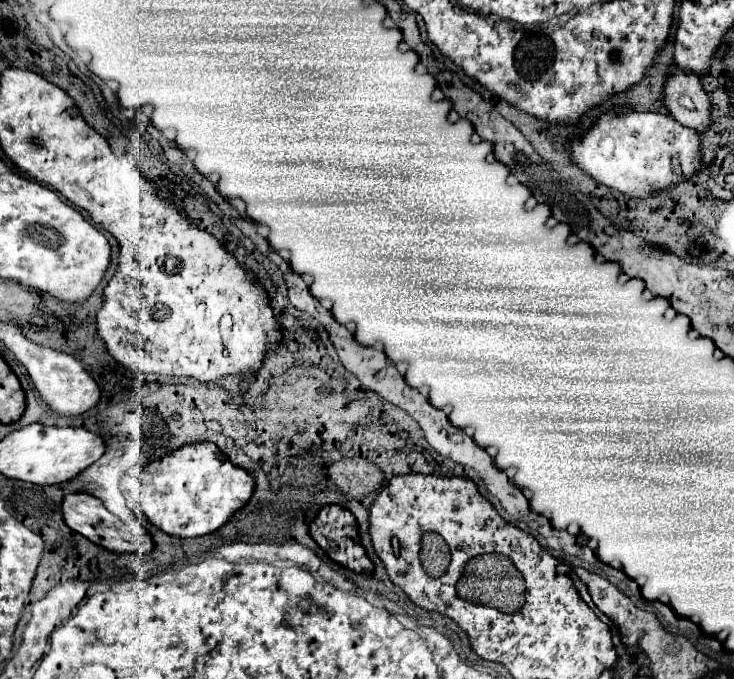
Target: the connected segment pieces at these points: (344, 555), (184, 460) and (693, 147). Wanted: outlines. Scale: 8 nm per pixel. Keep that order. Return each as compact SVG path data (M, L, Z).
M322 507L310 523L310 535L338 565L354 573L372 573L374 565L360 543L356 519L344 507Z
M192 443L184 445L182 449L162 457L160 461L152 461L136 471L130 471L122 479L122 493L126 495L130 507L144 513L152 525L162 529L174 537L202 537L208 533L218 531L222 525L230 521L230 517L242 509L252 493L254 493L254 479L240 467L234 467L228 459L220 459L220 449L214 443Z
M614 113L602 115L596 125L584 135L582 145L572 145L572 157L590 177L604 183L610 189L618 189L628 197L646 199L658 195L682 181L688 181L702 169L702 143L696 131L688 131L674 117L658 113L630 113L616 117Z

